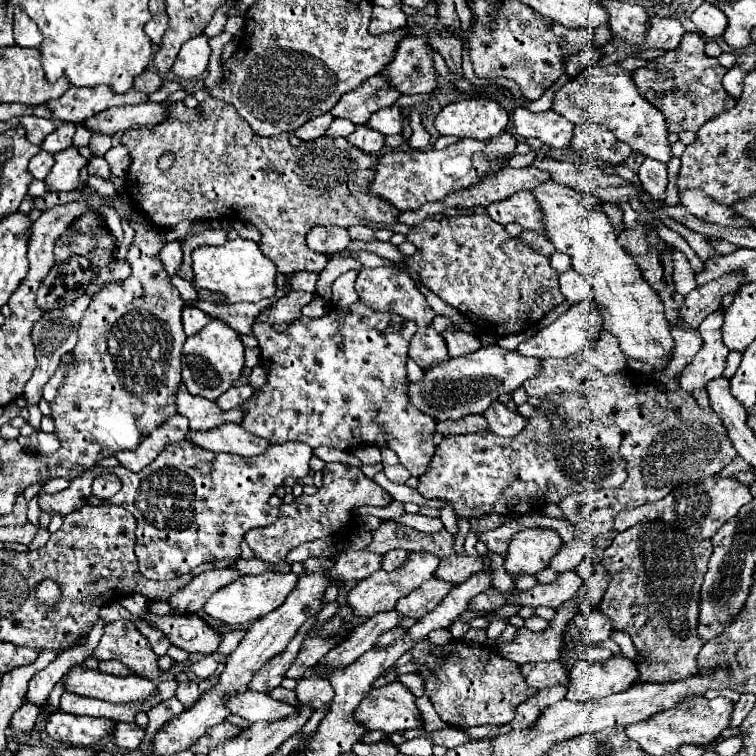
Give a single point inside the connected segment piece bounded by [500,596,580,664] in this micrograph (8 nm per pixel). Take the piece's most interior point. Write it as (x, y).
(526, 647)

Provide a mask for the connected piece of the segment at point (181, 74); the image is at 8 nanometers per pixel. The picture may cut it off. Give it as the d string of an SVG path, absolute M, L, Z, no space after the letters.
M206 36L192 38L182 46L180 54L176 56L172 72L180 82L196 80L196 78L204 76L204 72L208 68L208 58L210 58L208 38Z

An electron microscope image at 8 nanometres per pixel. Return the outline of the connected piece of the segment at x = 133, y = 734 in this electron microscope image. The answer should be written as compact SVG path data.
M116 724L116 730L112 734L116 748L120 750L136 750L144 738L144 730L138 728L136 724Z

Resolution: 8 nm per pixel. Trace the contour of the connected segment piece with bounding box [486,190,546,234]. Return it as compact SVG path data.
M528 190L516 192L508 200L494 202L492 206L486 208L486 214L498 224L518 222L522 228L546 234L540 222L540 206L536 206L536 200Z

